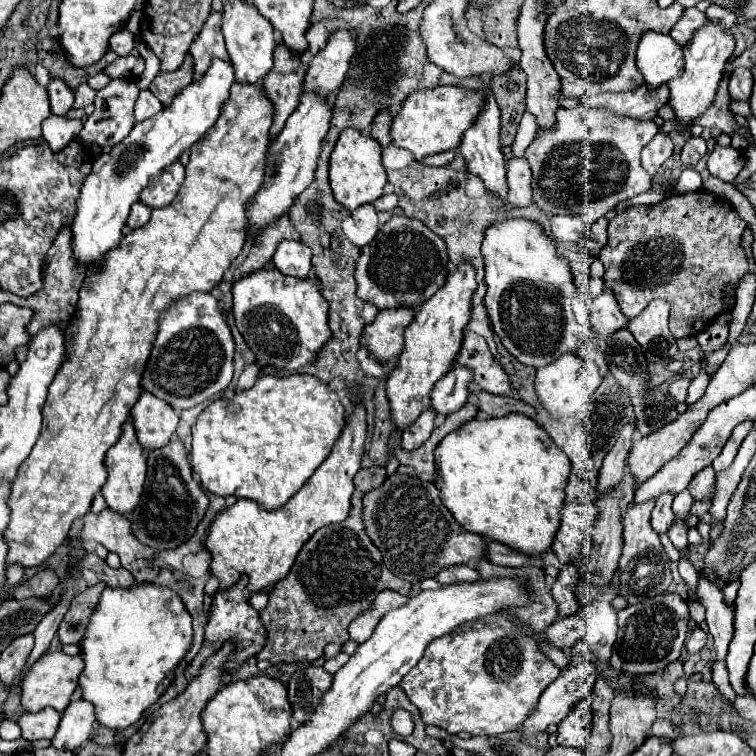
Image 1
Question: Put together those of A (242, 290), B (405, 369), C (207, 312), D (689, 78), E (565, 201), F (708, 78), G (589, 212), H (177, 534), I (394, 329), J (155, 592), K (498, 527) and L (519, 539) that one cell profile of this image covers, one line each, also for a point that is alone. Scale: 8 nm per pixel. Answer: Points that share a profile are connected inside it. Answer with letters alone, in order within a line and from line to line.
A
B
C
D F
E G
H
I
J
K L

